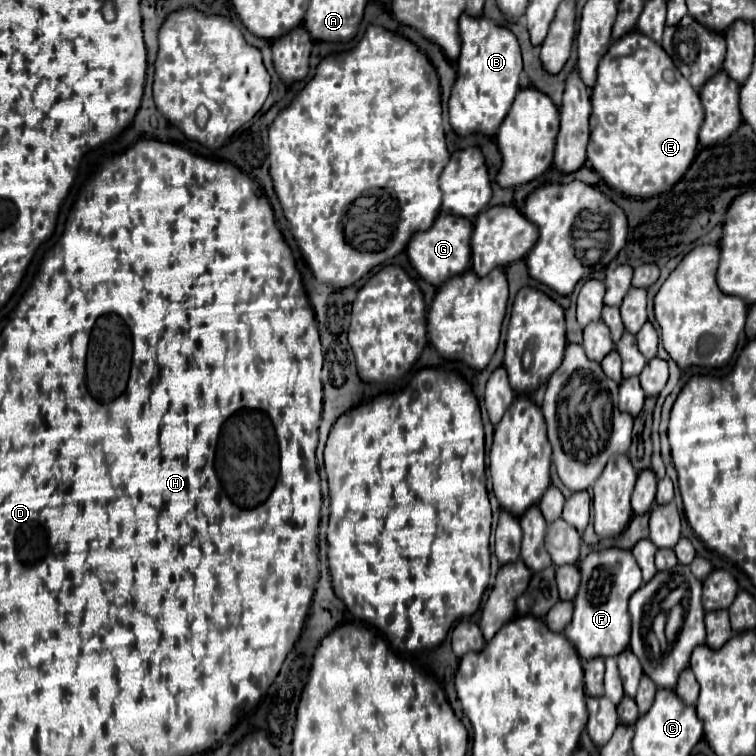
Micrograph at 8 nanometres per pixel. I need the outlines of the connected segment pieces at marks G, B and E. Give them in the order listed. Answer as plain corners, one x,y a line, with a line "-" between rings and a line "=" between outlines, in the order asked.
439,214
435,224
427,232
417,232
407,246
409,260
411,260
413,268
417,270
417,274
425,282
439,288
449,278
467,272
469,262
471,262
471,244
469,244
471,232
473,232
473,226
467,218
451,216
451,214
=
467,14
459,20
459,34
461,56
457,60
457,82
449,98
449,120
459,136
493,136
519,90
519,74
523,70
519,42
511,30
499,28
489,18
471,18
=
637,30
625,34
621,40
613,42
611,48
607,50
607,54
599,62
597,84
595,84
593,94
591,94
591,104
593,104
593,114
591,114
591,140
589,140
589,146
587,146
587,160
589,160
589,166
605,180
605,184
609,188
617,190
623,196
647,198
647,196
657,196
661,192
671,190
683,178
683,172
687,172
687,168
691,166
691,160
697,154
697,134
699,134
699,128
703,124
703,106
701,106
697,90
691,88
691,84
687,84
687,78
681,76
681,72
675,68
673,60
667,56
667,52
663,52
663,48
657,42
653,42
651,38
643,36

